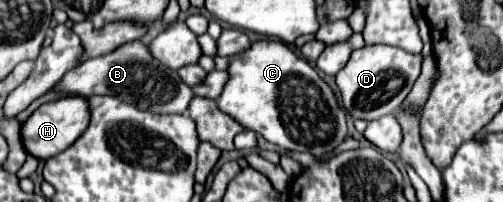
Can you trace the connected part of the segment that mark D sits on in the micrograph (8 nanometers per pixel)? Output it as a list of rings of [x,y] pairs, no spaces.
[[[365,45],[355,49],[347,65],[337,73],[337,87],[341,91],[343,109],[353,119],[373,121],[387,113],[393,113],[409,95],[413,83],[421,75],[423,55],[411,55],[403,49],[389,45]]]

